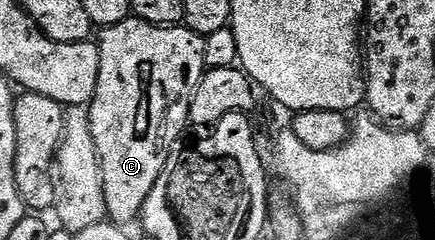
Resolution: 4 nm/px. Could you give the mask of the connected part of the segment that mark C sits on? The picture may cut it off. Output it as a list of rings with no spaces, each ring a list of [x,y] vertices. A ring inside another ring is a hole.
[[[131,16],[125,22],[120,22],[114,26],[104,27],[100,31],[100,34],[101,63],[99,64],[99,80],[93,93],[93,101],[88,105],[90,132],[91,136],[94,137],[95,146],[98,150],[98,160],[101,161],[102,188],[103,196],[106,197],[106,212],[108,217],[114,223],[128,224],[127,222],[131,221],[132,218],[134,221],[140,215],[147,196],[151,196],[151,188],[155,188],[155,180],[159,180],[159,176],[163,172],[167,160],[174,157],[175,150],[172,150],[172,146],[176,144],[177,137],[184,132],[185,126],[188,127],[190,125],[189,109],[191,108],[193,93],[196,91],[201,78],[204,77],[207,71],[206,39],[202,35],[191,32],[183,24],[176,26],[156,26],[136,16]]]

